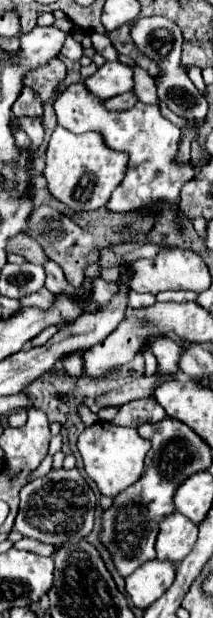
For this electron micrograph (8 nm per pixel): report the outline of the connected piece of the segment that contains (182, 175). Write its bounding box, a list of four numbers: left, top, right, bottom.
[54,83,196,213]

